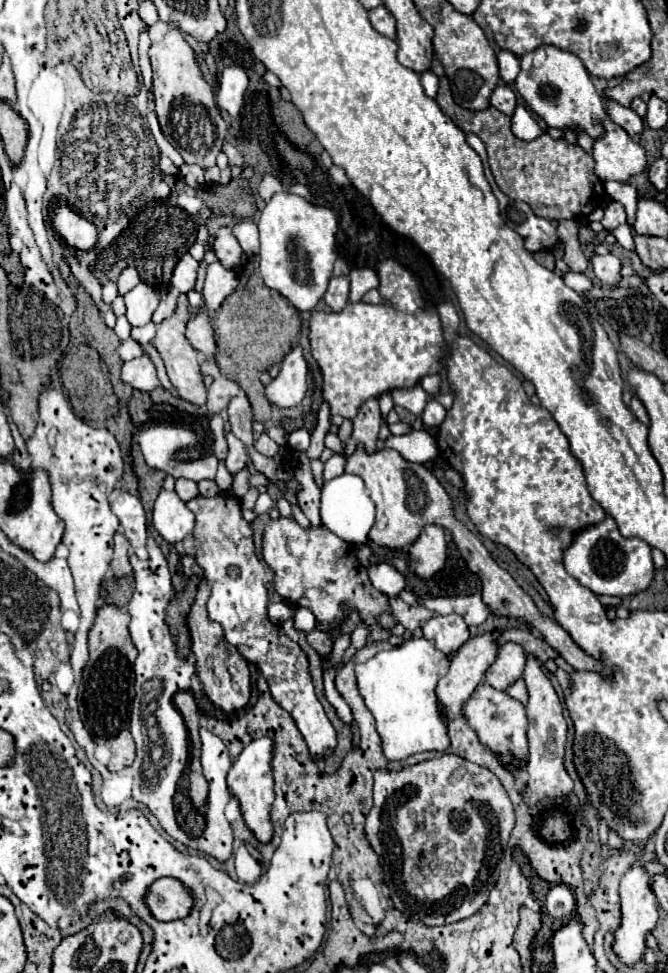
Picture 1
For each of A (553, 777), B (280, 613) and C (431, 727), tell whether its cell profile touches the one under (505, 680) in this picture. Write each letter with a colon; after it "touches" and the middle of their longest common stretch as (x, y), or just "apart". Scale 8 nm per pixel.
A: touches (524, 667)
B: apart
C: apart

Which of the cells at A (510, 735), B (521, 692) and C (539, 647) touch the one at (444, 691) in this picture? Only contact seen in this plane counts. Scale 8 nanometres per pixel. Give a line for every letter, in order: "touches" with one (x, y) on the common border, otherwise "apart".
A: touches (469, 698)
B: apart
C: touches (497, 638)

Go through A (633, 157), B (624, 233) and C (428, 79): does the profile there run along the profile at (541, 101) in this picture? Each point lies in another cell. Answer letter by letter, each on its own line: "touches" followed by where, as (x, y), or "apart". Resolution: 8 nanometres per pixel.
A: touches (601, 128)
B: apart
C: apart

